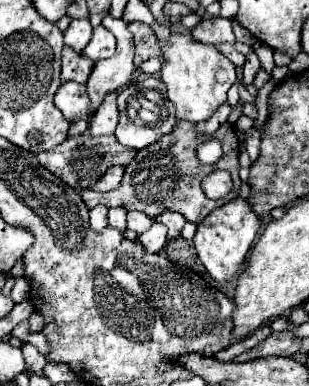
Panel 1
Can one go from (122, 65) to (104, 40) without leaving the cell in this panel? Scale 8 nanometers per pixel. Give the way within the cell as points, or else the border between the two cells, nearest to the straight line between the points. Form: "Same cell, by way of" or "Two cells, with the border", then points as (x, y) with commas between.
Two cells, with the border (94, 63), (104, 59), (109, 59), (116, 52), (115, 35), (112, 32), (109, 32), (109, 30), (107, 30), (102, 25)

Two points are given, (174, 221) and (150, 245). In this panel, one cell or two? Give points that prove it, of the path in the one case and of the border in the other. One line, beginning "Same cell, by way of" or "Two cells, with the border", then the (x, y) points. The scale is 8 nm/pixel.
Two cells, with the border (156, 221), (166, 226), (166, 229), (168, 229), (168, 239)

